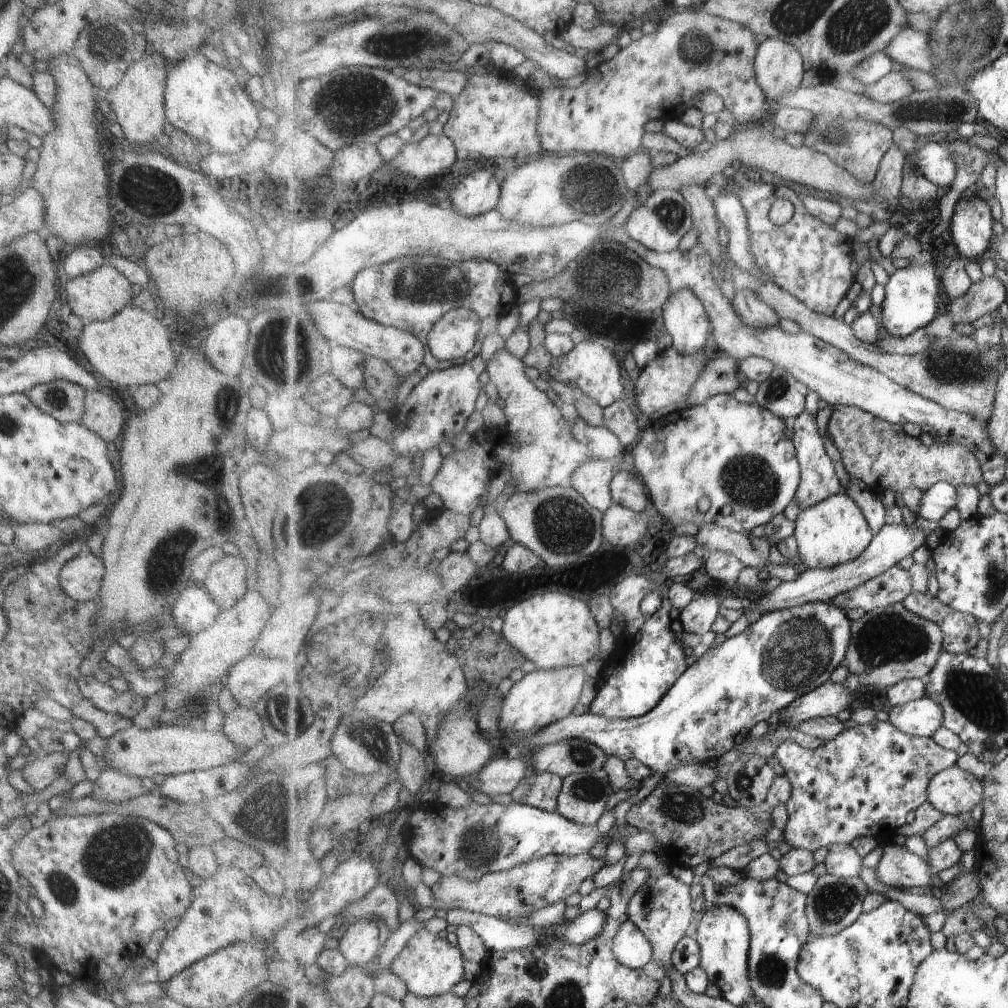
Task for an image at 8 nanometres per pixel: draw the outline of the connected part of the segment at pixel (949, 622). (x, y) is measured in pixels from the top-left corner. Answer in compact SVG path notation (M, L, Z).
M913 591L902 603L921 618L935 621L942 628L945 651L961 654L977 646L981 638L977 630L977 617L955 610L927 592Z

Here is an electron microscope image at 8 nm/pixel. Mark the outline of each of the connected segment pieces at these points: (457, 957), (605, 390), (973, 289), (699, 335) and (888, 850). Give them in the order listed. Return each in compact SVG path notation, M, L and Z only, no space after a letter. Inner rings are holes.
M426 929L417 931L390 968L408 986L409 992L420 997L434 997L453 990L465 978L465 959L459 946L449 944L445 936Z
M584 342L577 345L575 350L563 356L554 357L549 374L564 383L573 382L583 394L594 399L603 409L611 406L614 402L622 401L625 396L621 364L619 364L616 354L601 343Z
M983 277L983 280L972 283L963 296L950 299L944 314L951 316L954 324L970 324L997 310L1005 298L1007 288L999 278Z
M689 288L671 290L662 318L673 344L686 355L703 351L714 326L703 301Z
M884 844L883 855L876 866L876 876L887 885L893 888L923 891L926 886L932 887L929 864L905 848L904 845Z

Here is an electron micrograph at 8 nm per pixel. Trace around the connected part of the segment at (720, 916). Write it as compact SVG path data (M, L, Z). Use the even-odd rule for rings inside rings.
M723 905L702 912L699 921L696 930L696 939L699 941L702 956L699 967L707 971L711 984L715 984L721 990L721 997L726 1001L738 1007L745 1006L751 1001L755 1002L748 965L752 940L748 918L736 906Z

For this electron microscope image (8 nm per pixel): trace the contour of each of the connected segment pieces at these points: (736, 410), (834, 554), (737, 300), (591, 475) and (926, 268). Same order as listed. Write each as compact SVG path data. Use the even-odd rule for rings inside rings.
M717 395L708 398L703 404L695 405L685 409L679 409L675 412L671 412L668 415L660 417L657 420L651 421L642 431L641 438L631 447L631 455L635 462L635 472L638 473L639 478L644 482L644 485L648 488L651 502L659 512L661 516L668 518L673 524L673 527L679 526L682 522L693 522L700 530L705 524L718 524L723 528L738 532L749 533L753 528L757 526L764 526L768 522L771 522L773 518L783 514L785 508L795 500L798 486L800 485L800 478L802 477L802 466L800 460L797 458L797 447L793 438L785 438L783 432L792 425L791 422L787 422L779 415L773 414L770 410L762 407L759 403L753 403L749 405L747 403L739 402L733 395ZM657 442L663 443L663 451L659 456L653 454L653 446ZM707 496L710 500L710 508L706 512L701 512L697 508L699 500Z
M843 490L827 500L801 510L796 521L800 560L807 569L833 568L859 558L876 537L861 507Z
M744 290L735 292L732 300L736 308L736 313L748 323L750 327L765 329L773 327L779 322L776 310L769 306L763 299L758 297L753 291Z
M590 458L574 472L571 486L575 487L593 508L604 513L615 503L611 481L617 471L614 460Z
M917 259L906 269L896 269L885 285L885 299L881 305L882 327L894 337L908 337L916 330L929 326L939 314L941 302L941 279L933 260Z

